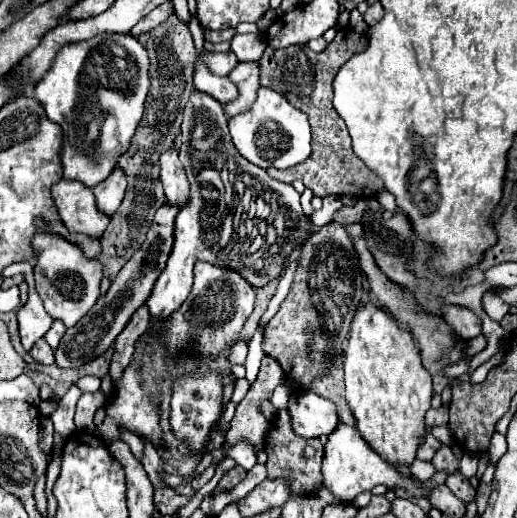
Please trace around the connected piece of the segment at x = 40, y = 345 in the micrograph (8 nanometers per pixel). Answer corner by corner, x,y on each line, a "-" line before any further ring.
39,339
39,341
33,345
33,349
29,351
29,355
31,355
37,363
41,363
41,365
51,365
51,363
53,363
53,351
51,351
51,347
47,347
47,341
45,341
45,339

